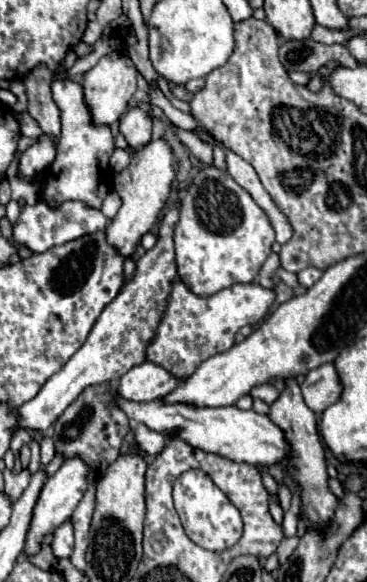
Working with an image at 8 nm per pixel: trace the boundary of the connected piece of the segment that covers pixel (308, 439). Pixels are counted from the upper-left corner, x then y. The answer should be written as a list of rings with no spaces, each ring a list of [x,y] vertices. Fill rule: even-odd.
[[[287,379],[287,387],[279,395],[279,399],[271,405],[269,417],[273,419],[273,423],[277,423],[285,431],[285,437],[291,443],[287,471],[303,487],[303,515],[309,519],[311,527],[325,527],[333,519],[333,511],[337,507],[337,497],[327,489],[325,451],[323,451],[319,437],[317,437],[315,413],[305,405],[301,389],[299,389],[295,379]]]

